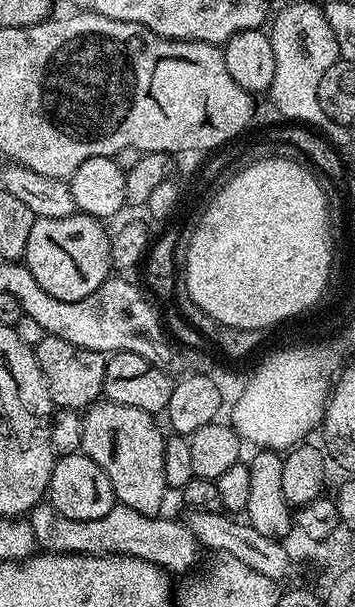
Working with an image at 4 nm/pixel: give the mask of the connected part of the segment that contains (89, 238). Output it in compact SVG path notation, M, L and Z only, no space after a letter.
M75 213L68 217L35 218L32 233L28 233L28 245L24 262L32 277L40 281L40 289L60 301L80 301L88 297L88 293L96 293L103 281L111 278L110 265L110 235L103 224L91 215Z

